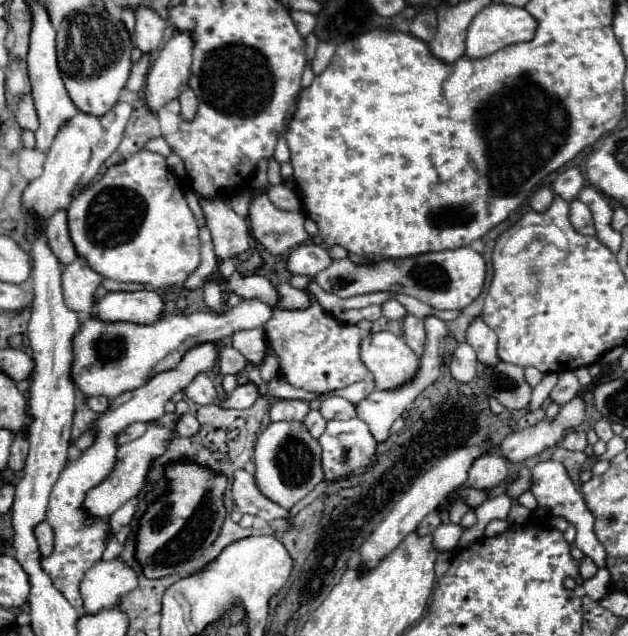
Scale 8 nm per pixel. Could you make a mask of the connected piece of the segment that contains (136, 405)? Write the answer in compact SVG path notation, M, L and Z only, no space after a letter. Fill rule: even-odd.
M213 342L201 344L199 348L191 348L183 356L183 360L177 364L177 368L161 372L161 374L153 376L145 386L117 396L111 402L109 410L99 414L99 418L89 426L89 430L95 432L95 442L87 450L83 450L77 460L69 460L69 464L59 474L59 480L53 486L53 492L49 498L49 508L47 508L47 522L53 528L55 544L53 544L53 552L49 556L41 556L41 568L49 574L53 586L69 600L71 606L75 606L75 608L83 606L83 600L79 596L81 576L97 560L101 560L105 546L109 542L109 534L111 534L109 518L91 516L83 508L83 500L91 488L101 484L105 480L105 476L109 476L109 472L113 472L115 460L117 460L117 448L119 448L119 444L117 444L119 432L123 432L133 422L153 422L153 420L157 420L157 416L163 416L165 402L171 400L171 396L175 392L181 392L199 372L209 372L215 362L217 362L217 346Z

